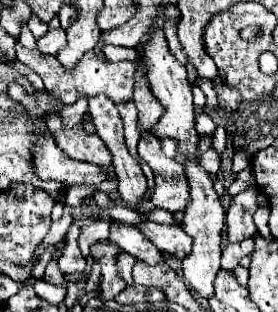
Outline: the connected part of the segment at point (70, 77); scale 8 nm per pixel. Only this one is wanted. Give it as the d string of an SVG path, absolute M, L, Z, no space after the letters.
M16 42L16 58L32 68L42 80L44 80L44 86L46 90L50 90L58 100L66 102L66 104L74 104L80 96L92 96L92 94L106 94L110 96L110 100L114 102L122 102L122 100L132 100L132 92L134 92L134 72L136 72L136 64L134 62L104 62L94 50L86 52L82 56L82 60L70 70L70 68L64 68L60 64L60 60L56 56L50 56L50 54L44 54L40 50L26 50L22 44Z

